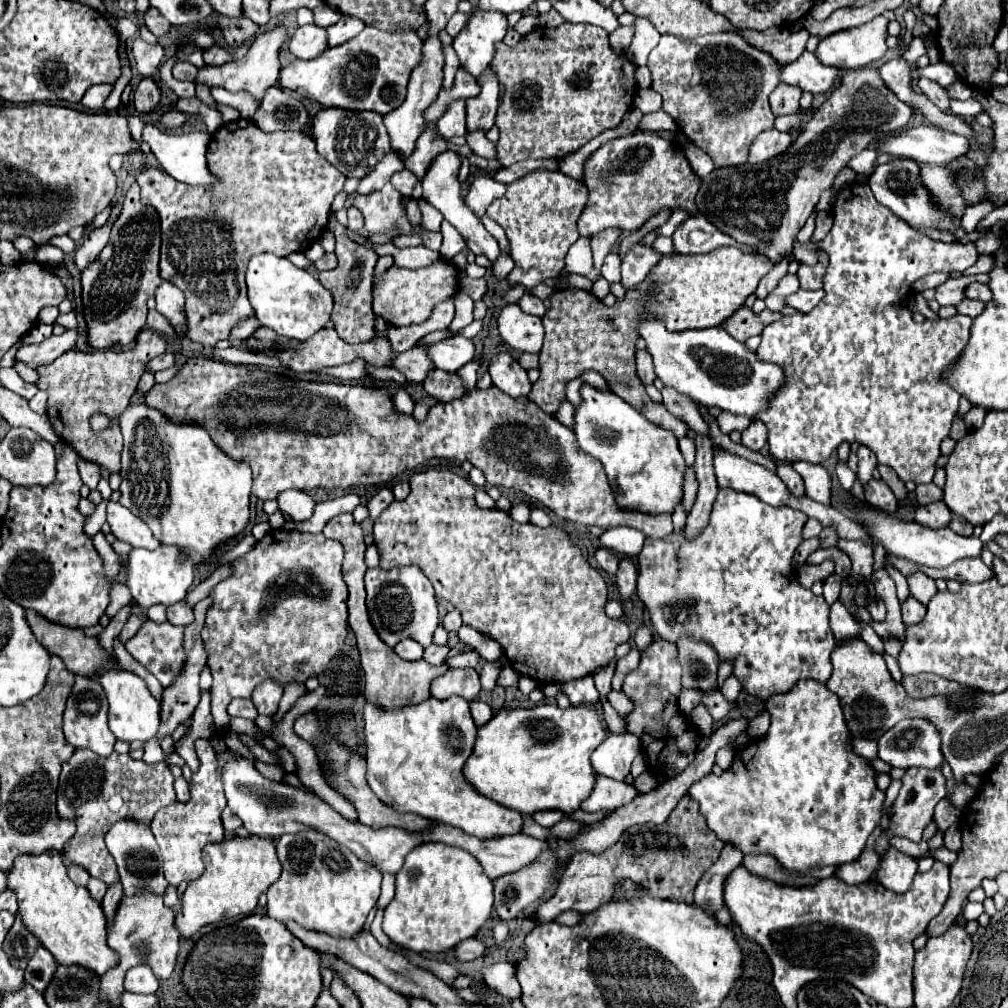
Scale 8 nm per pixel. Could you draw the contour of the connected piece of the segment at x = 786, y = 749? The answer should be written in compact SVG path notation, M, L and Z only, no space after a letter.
M800 680L788 694L768 698L772 716L770 730L760 740L736 750L736 756L720 776L706 774L688 788L692 800L700 804L710 830L736 846L742 854L770 854L786 870L812 872L820 866L840 866L860 856L868 836L882 822L886 792L876 786L876 770L852 748L852 736L844 722L840 698L826 684Z

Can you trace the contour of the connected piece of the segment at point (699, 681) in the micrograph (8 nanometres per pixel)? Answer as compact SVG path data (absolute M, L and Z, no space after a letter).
M680 638L678 658L682 664L682 688L716 688L718 656L712 646L692 638Z

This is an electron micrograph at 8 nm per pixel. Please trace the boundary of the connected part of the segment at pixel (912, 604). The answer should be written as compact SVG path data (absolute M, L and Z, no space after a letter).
M908 596L900 604L900 608L902 608L902 620L904 620L904 624L920 622L924 618L924 614L926 614L926 606L920 604L920 602L916 602L916 598L912 598L912 596Z

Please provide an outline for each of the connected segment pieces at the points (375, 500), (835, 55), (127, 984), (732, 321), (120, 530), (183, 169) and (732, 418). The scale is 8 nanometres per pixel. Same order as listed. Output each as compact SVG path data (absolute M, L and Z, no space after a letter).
M382 488L380 492L376 492L374 496L372 496L372 500L368 502L368 512L370 512L370 518L372 520L376 520L380 514L382 514L382 510L384 508L388 508L390 504L392 504L392 500L394 500L394 496L392 496L392 490L390 488Z
M876 16L852 30L830 34L820 40L814 54L826 66L838 66L842 70L864 68L886 54L886 24L888 20L884 16Z
M136 966L128 970L124 978L124 988L134 994L156 994L158 978L152 974L150 966Z
M742 306L722 322L722 328L740 342L746 342L750 336L760 335L764 326L766 324L760 320L760 314L754 314L748 306Z
M108 502L108 524L118 540L128 542L134 548L156 550L160 546L152 530L148 530L148 524L128 512L120 502Z
M144 122L142 130L142 142L150 144L154 156L158 158L160 166L174 176L180 182L192 184L192 186L210 186L216 182L216 178L206 168L206 148L210 142L210 132L190 132L190 134L164 134L160 132L152 122Z
M722 412L718 418L716 418L716 422L718 422L718 426L720 426L720 430L724 432L724 434L730 434L732 430L744 430L744 428L748 428L748 424L750 424L750 418L744 418L744 416L736 416L736 414L728 414L728 412Z

